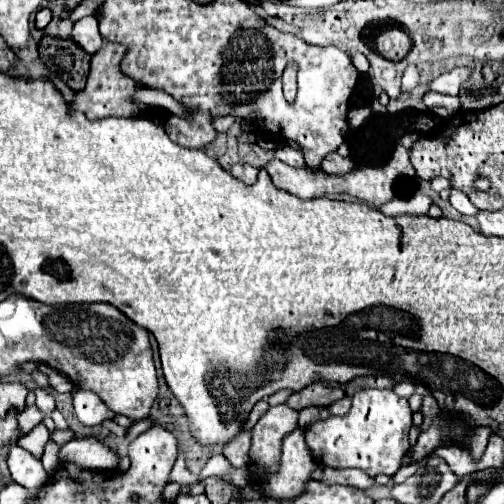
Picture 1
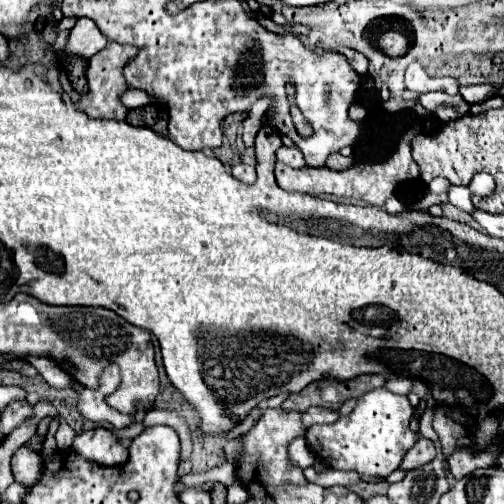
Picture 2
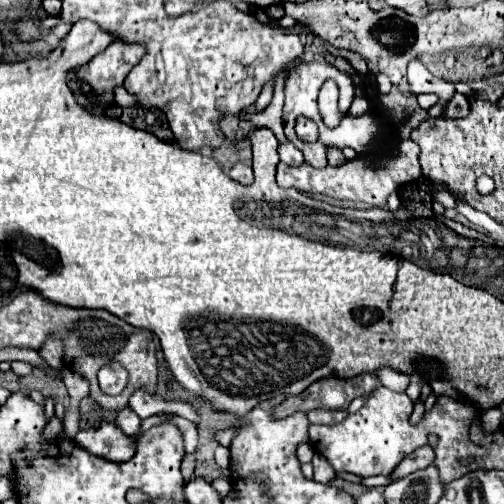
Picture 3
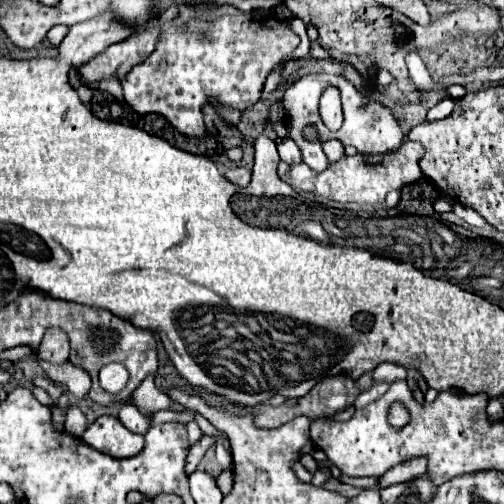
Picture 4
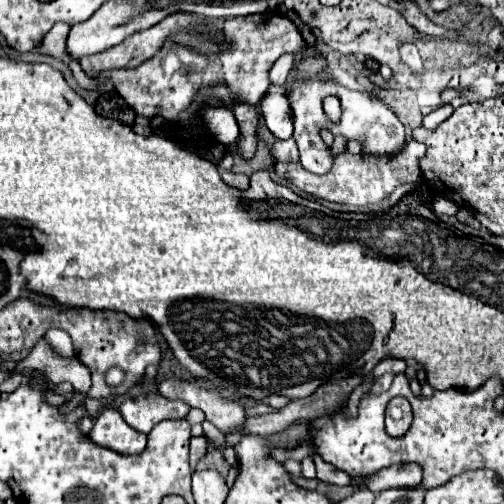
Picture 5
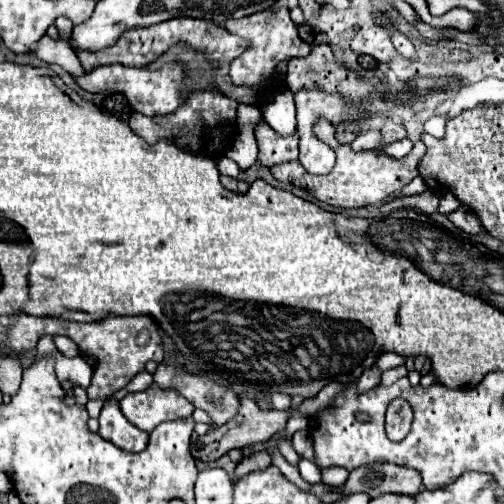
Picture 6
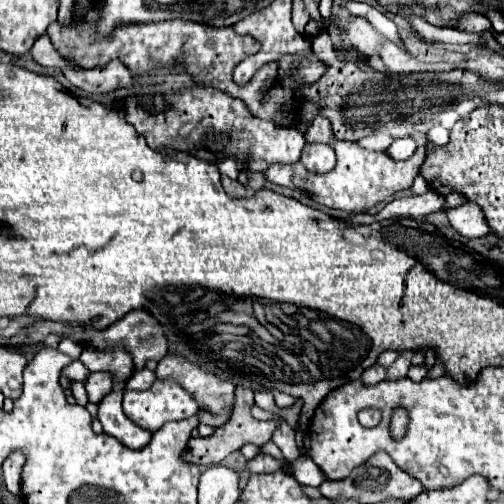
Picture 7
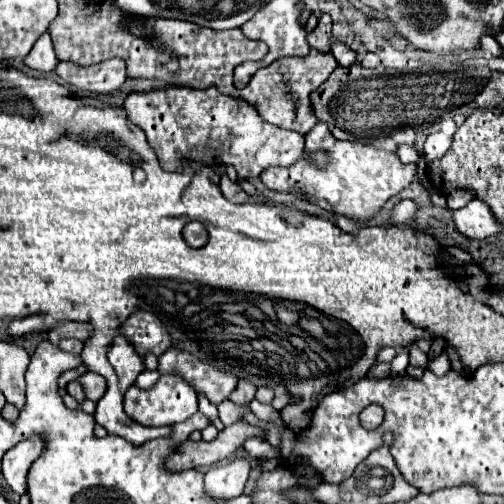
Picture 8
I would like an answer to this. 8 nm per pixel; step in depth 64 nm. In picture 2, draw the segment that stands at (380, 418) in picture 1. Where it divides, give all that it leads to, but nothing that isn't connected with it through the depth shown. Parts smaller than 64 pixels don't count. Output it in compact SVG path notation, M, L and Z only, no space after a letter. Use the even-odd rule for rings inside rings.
M376 388L358 398L358 404L352 414L342 416L334 424L310 426L306 430L306 440L310 448L324 458L324 464L330 464L334 470L354 470L362 476L388 476L392 474L406 452L422 438L420 432L413 432L408 426L414 408L408 402L408 396L390 392L388 388Z

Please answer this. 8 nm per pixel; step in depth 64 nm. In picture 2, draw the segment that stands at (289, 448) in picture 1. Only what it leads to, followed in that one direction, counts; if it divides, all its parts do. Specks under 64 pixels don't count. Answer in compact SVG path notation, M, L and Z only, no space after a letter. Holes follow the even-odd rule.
M296 438L290 444L290 460L292 460L292 464L296 464L300 468L306 468L306 466L314 464L316 454L310 452L310 446L308 446L305 438Z

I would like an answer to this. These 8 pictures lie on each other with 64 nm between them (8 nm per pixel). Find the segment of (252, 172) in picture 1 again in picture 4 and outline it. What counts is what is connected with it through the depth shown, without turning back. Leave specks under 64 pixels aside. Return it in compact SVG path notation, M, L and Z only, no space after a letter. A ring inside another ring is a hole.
M230 168L230 170L226 170L226 180L230 180L232 184L236 184L236 186L248 186L250 184L250 170L246 170L246 168Z

